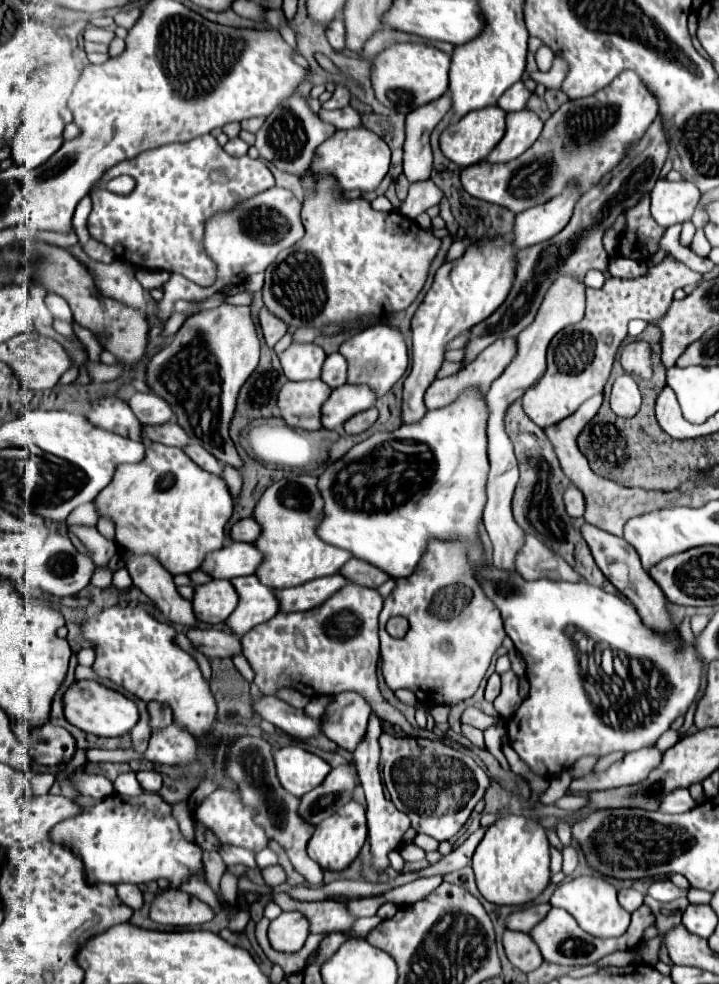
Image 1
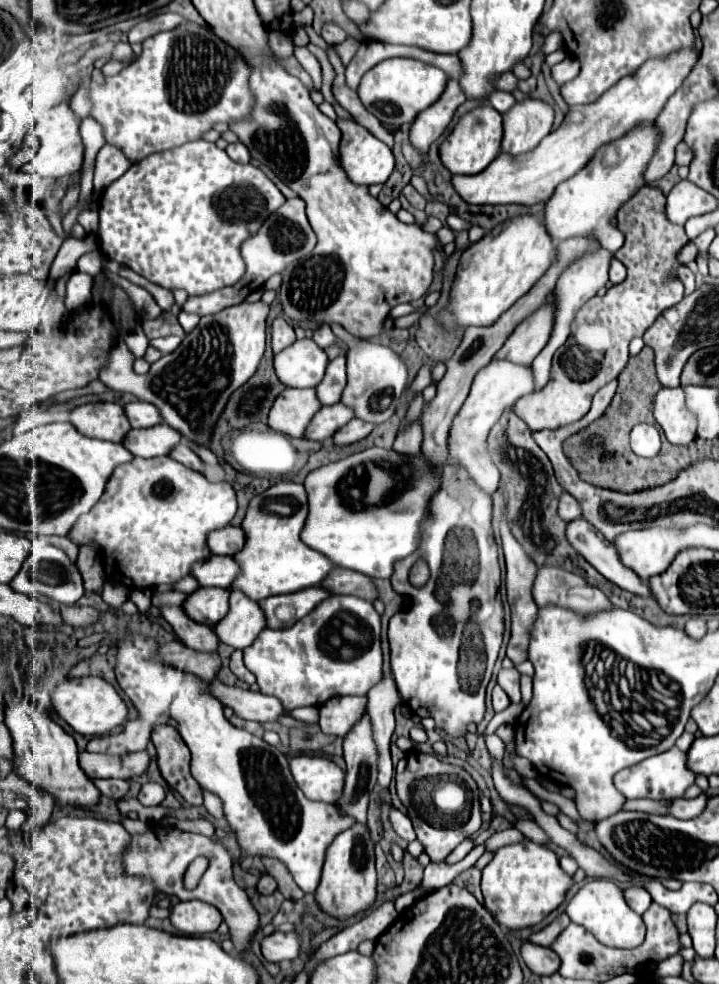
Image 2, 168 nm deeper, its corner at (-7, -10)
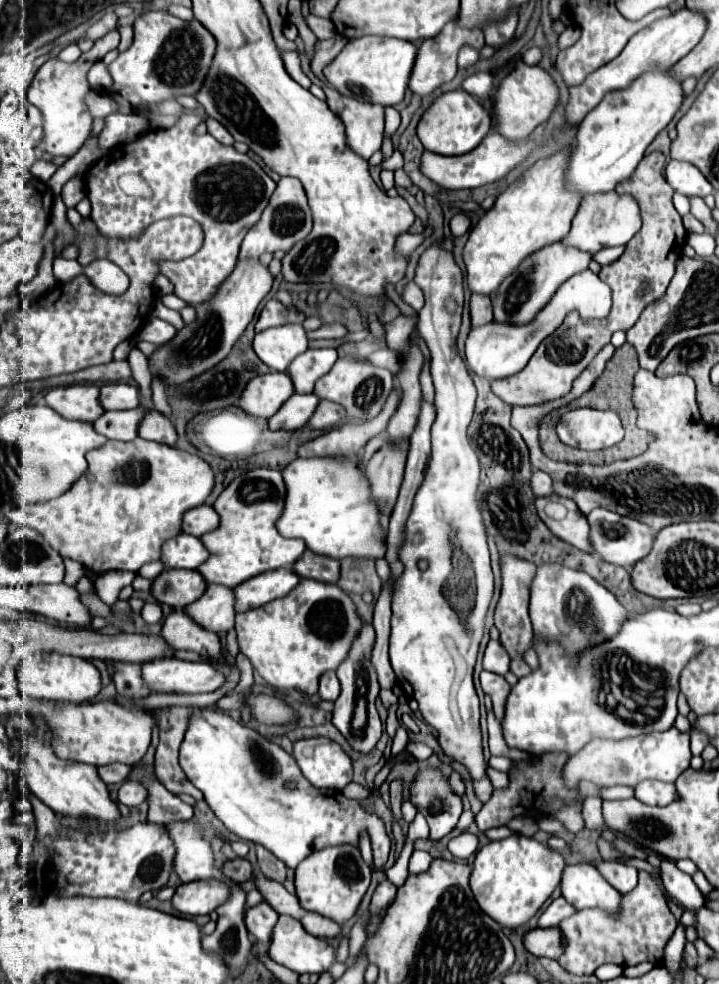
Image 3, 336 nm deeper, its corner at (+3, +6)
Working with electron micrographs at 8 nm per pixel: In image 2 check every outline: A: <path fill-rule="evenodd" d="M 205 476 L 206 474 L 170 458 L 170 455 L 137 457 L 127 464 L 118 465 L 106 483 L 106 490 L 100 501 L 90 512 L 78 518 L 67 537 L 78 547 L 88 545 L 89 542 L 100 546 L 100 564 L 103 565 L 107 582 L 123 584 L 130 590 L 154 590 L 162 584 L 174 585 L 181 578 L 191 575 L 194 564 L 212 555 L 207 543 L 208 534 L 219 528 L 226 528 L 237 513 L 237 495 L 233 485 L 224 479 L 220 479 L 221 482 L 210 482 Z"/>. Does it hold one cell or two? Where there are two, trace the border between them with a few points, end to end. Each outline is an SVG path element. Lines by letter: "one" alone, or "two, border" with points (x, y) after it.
A: one

